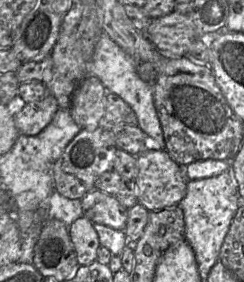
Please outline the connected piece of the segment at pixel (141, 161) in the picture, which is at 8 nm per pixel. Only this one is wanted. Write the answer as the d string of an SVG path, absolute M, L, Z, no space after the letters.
M150 141L149 148L135 156L139 172L135 179L139 203L149 212L179 206L186 194L188 179L185 167L176 163L165 149L156 148Z

